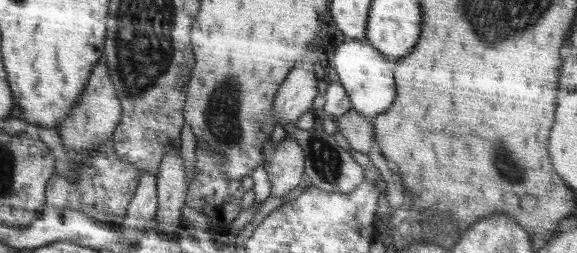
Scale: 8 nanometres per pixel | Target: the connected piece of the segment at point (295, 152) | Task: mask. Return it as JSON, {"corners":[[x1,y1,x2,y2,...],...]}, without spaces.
{"corners":[[288,129,286,139,275,145,274,155,265,162,271,182,270,196,281,198,282,202,291,196,304,174,304,152,296,139,295,129]]}

